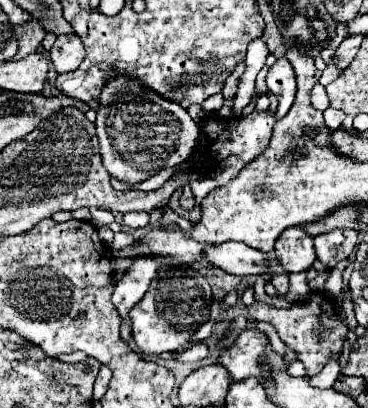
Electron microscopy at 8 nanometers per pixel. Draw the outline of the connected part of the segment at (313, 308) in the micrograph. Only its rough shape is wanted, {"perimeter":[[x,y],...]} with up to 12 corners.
{"perimeter":[[326,292],[290,308],[266,302],[246,312],[318,374],[338,358],[348,334]]}

